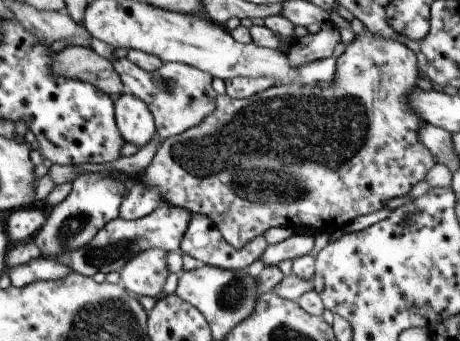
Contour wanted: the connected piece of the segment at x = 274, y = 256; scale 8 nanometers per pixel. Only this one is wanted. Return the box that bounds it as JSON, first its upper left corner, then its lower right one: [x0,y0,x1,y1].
[260,235,314,266]

